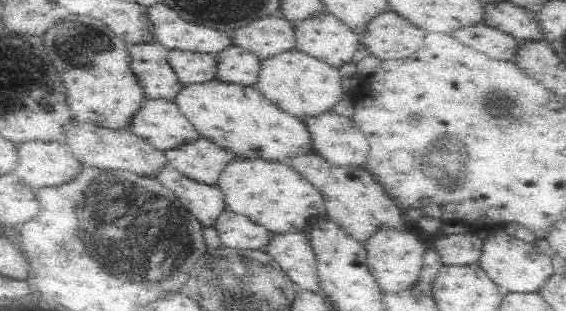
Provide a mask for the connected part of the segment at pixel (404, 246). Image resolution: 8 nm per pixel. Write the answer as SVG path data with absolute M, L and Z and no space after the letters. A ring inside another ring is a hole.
M380 224L376 226L376 229L370 234L368 242L366 242L366 250L368 250L368 268L370 268L370 272L374 274L376 284L378 284L384 292L408 290L408 288L412 288L412 286L418 282L418 278L420 278L424 252L428 249L427 242L424 242L424 244L426 244L426 248L424 248L424 244L418 240L418 238L422 238L422 235L413 228L412 230L408 230L408 232L406 232L406 230L408 230L406 227L390 228L387 224Z

